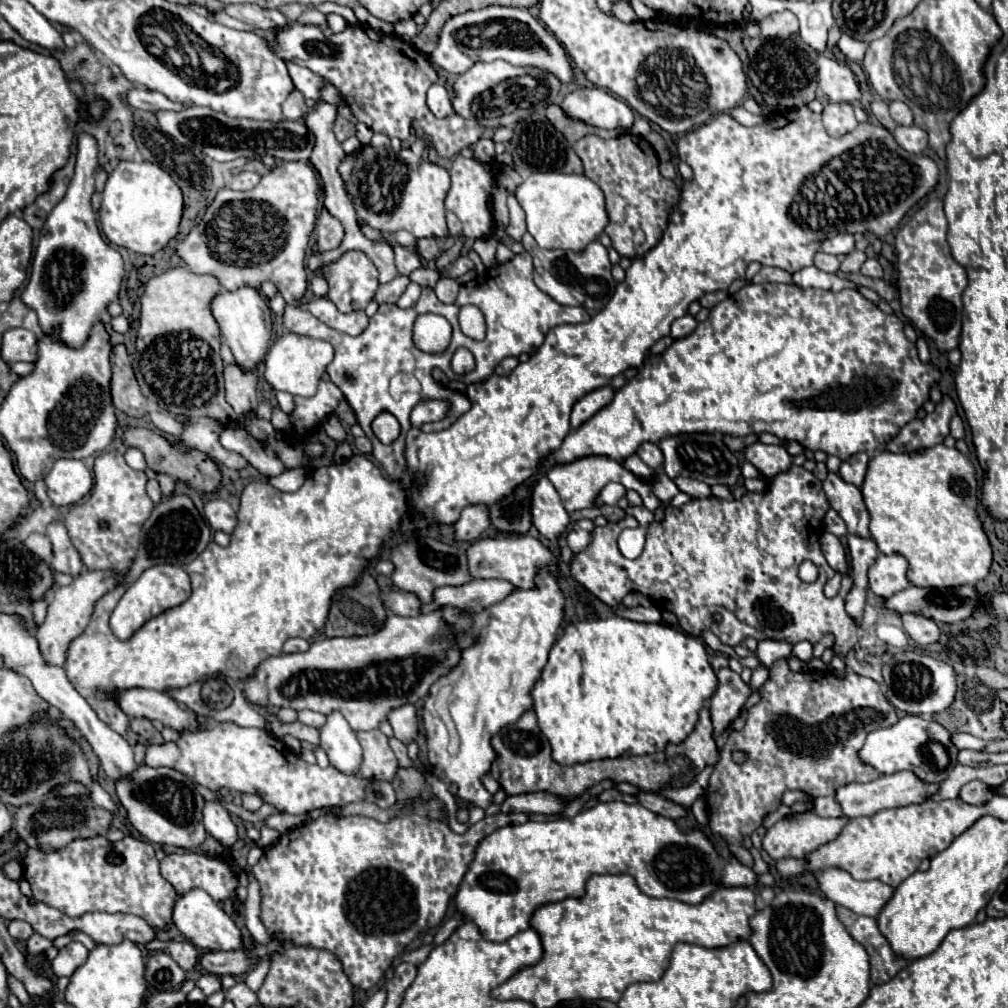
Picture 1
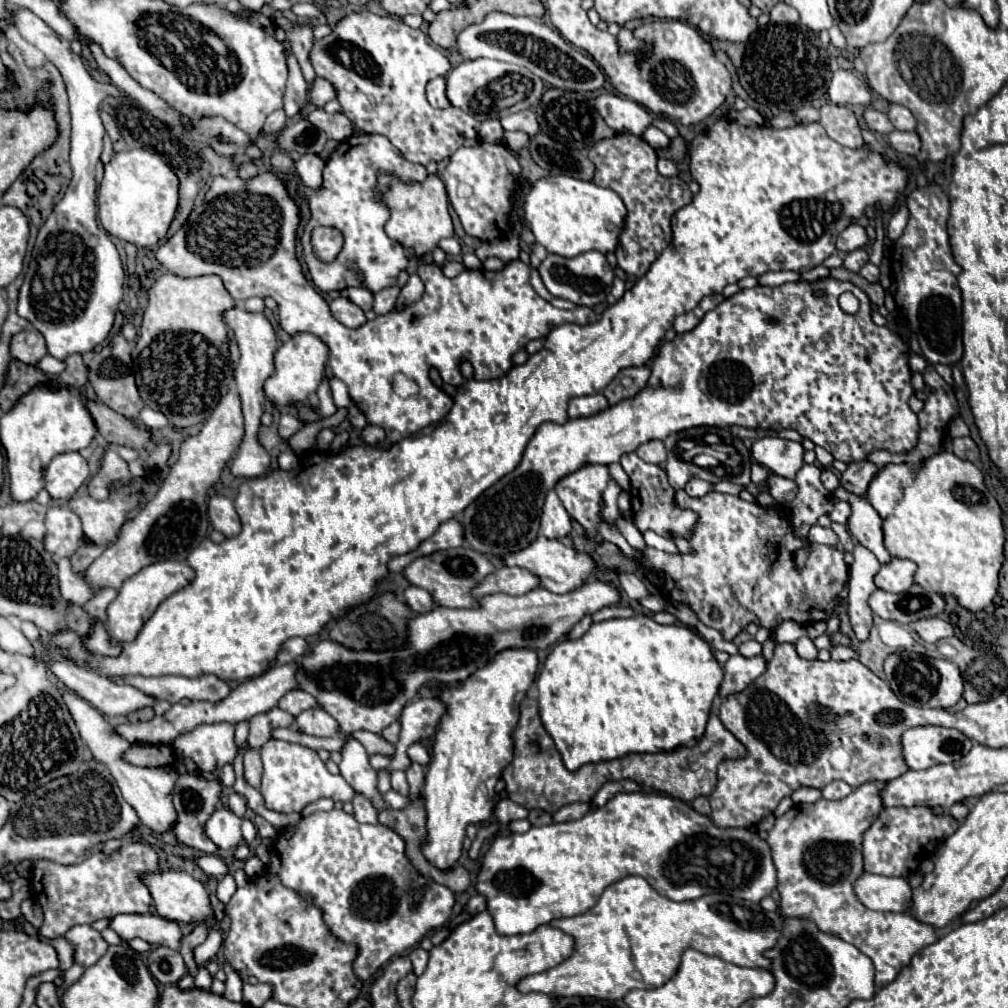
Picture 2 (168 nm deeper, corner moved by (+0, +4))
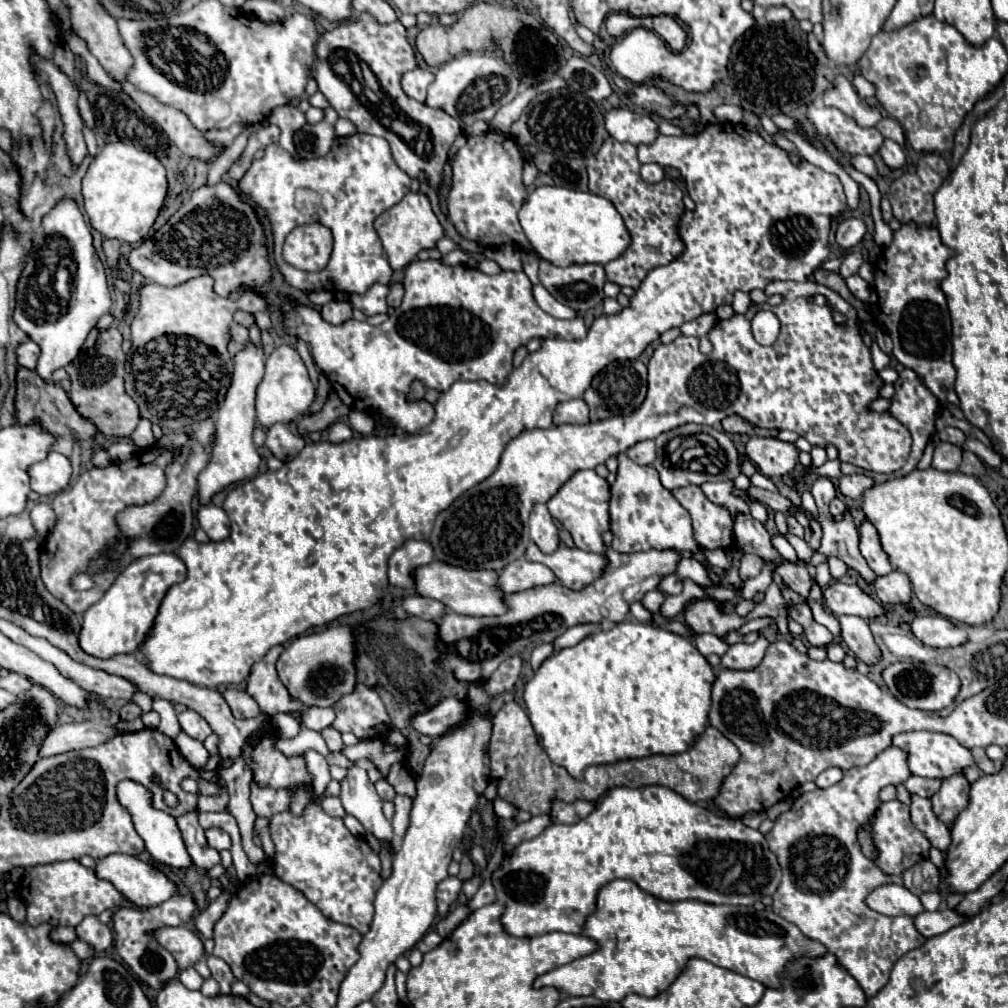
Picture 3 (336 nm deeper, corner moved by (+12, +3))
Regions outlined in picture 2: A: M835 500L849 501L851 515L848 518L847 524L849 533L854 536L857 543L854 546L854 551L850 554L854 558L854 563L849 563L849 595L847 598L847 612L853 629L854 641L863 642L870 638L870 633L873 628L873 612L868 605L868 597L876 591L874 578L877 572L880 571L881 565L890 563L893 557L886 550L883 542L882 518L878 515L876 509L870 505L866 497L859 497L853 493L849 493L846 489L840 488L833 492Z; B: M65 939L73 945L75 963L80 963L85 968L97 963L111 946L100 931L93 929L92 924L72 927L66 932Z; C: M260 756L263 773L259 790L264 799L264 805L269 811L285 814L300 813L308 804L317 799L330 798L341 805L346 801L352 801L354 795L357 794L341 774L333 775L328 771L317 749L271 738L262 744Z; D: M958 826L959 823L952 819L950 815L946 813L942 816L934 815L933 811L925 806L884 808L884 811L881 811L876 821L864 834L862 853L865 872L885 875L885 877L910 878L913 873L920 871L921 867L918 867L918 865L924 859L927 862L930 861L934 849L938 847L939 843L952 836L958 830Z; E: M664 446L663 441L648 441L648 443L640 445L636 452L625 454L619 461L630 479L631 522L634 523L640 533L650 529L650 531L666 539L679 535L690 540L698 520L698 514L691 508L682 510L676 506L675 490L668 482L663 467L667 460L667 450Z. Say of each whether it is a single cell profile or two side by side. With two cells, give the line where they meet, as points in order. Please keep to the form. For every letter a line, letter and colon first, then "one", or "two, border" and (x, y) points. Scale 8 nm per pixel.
A: two, border (856, 543), (862, 544), (881, 564)
B: one
C: one
D: one
E: two, border (635, 453), (647, 462), (662, 466)

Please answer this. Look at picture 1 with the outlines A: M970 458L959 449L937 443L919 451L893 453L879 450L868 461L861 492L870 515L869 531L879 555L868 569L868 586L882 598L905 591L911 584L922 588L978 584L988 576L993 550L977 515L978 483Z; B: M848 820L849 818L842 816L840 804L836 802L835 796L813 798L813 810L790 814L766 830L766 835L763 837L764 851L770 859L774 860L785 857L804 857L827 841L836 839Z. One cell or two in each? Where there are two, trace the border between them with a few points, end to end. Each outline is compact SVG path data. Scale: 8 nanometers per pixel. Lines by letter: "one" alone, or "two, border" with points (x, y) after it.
A: two, border (879, 552), (901, 554), (907, 561), (906, 577), (911, 583)
B: two, border (813, 809), (819, 816), (841, 816)

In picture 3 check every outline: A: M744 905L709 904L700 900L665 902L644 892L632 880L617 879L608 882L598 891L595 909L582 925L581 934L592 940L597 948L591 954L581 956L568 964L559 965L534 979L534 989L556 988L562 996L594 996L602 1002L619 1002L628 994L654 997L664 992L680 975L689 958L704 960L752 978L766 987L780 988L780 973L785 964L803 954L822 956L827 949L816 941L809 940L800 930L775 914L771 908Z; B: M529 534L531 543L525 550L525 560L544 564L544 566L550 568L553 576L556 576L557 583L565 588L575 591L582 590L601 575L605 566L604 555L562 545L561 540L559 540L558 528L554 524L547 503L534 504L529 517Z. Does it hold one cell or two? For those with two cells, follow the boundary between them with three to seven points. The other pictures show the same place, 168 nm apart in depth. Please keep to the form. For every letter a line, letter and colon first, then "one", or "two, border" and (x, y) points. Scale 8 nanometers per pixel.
A: one
B: two, border (531, 543), (533, 542), (545, 552), (551, 552), (561, 544)

